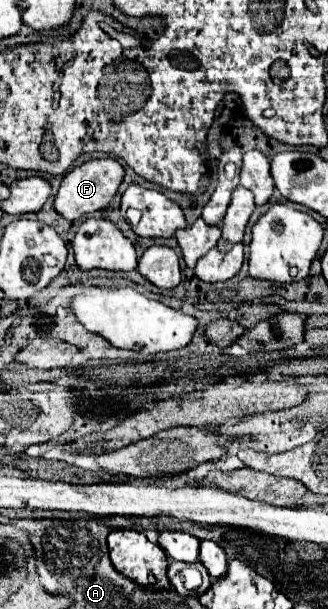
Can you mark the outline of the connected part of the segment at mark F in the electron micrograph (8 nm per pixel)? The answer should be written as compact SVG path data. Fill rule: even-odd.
M99 158L99 160L89 160L77 168L73 168L71 172L67 172L61 180L59 192L55 196L55 210L65 216L67 220L77 220L83 214L95 212L105 208L113 196L117 194L117 188L123 180L123 166L115 160L115 158Z

